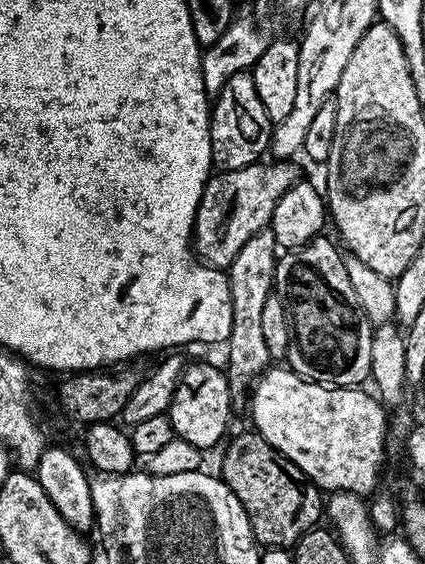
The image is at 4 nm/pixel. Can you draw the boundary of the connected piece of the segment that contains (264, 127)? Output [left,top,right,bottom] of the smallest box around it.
[210,71,272,172]

